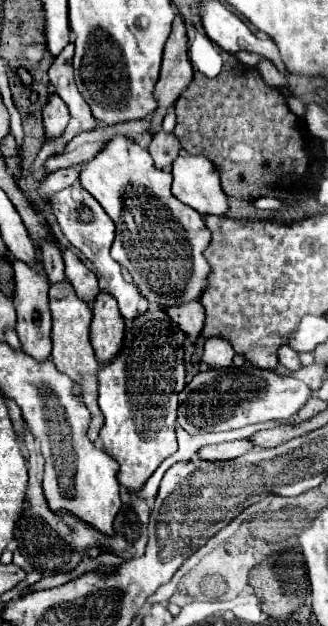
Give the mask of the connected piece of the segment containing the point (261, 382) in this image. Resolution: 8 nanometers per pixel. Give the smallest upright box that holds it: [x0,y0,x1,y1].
[178,363,312,435]

